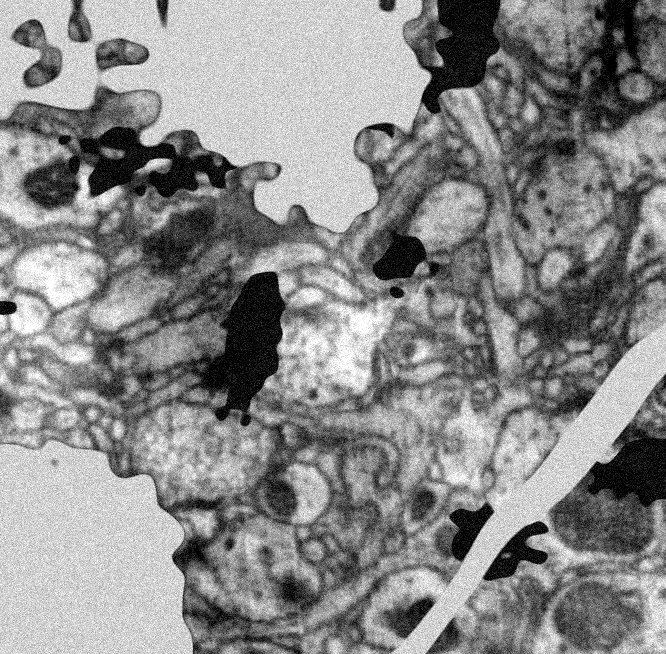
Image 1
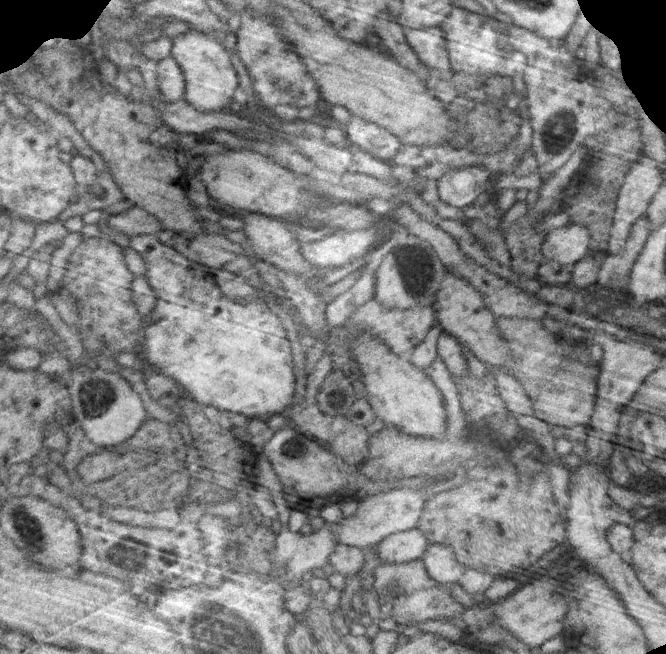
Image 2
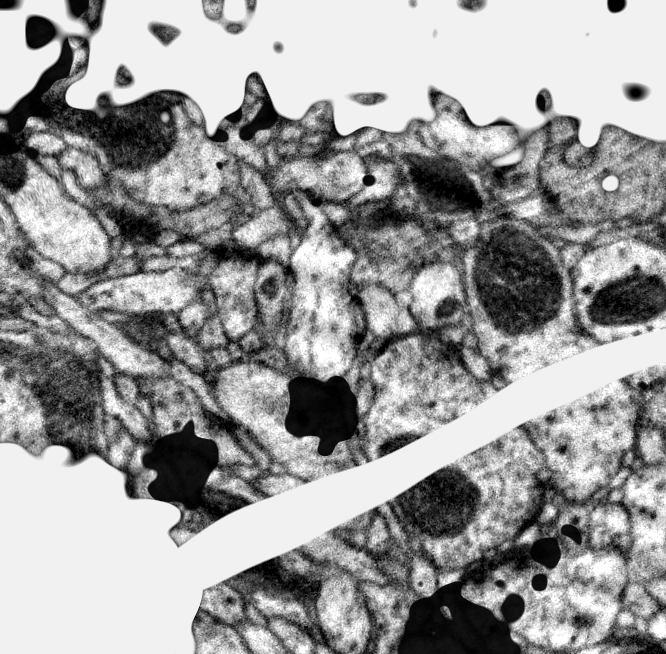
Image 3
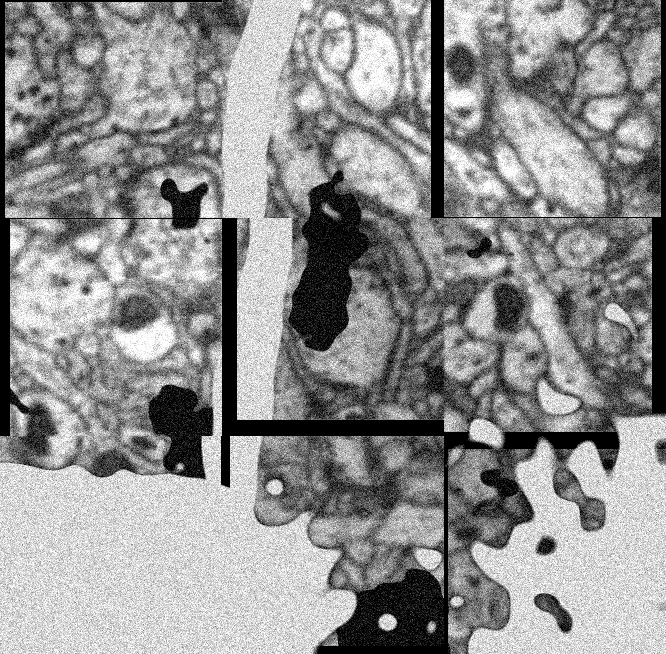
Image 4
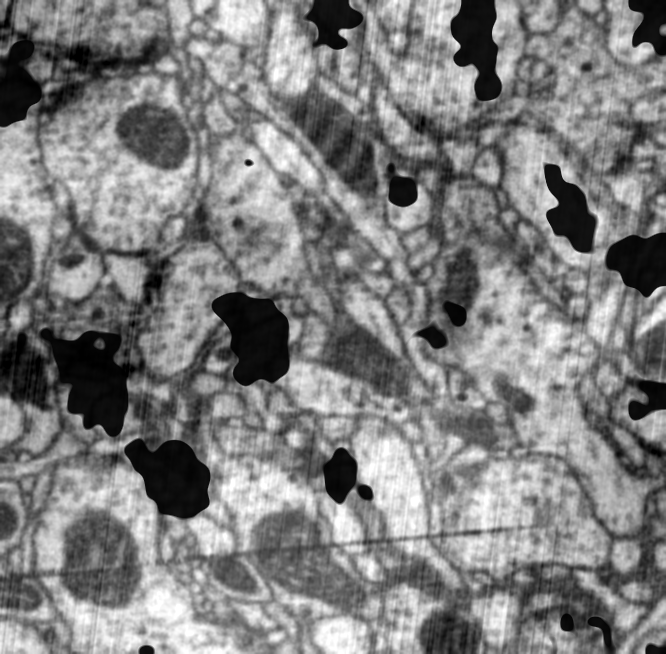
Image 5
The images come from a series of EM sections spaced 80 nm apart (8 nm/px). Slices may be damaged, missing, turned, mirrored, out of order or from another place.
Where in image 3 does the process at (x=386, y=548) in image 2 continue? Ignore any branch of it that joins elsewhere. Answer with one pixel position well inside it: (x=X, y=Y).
(x=86, y=173)

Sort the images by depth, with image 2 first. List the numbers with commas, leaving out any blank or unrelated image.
2, 4, 1, 5, 3

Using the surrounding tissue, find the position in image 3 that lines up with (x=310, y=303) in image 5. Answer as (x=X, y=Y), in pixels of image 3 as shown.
(x=208, y=362)

